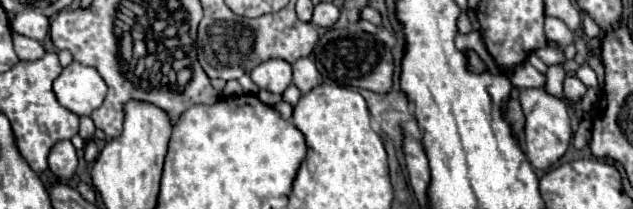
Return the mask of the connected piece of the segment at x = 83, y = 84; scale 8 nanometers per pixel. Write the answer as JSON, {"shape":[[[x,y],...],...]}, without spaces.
{"shape":[[[72,61],[54,81],[58,103],[76,115],[90,115],[106,97],[106,83],[94,67]]]}

